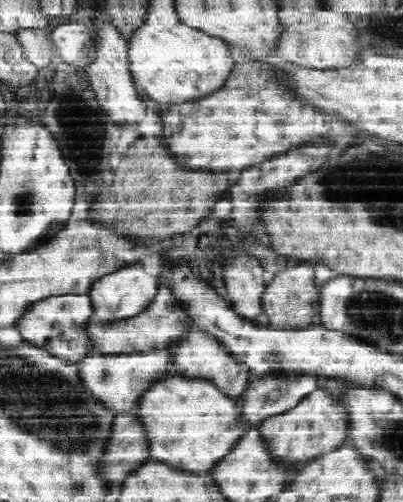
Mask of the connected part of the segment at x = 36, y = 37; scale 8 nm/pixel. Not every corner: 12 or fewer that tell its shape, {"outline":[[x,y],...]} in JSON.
{"outline":[[25,29],[16,37],[39,70],[55,67],[47,31]]}

